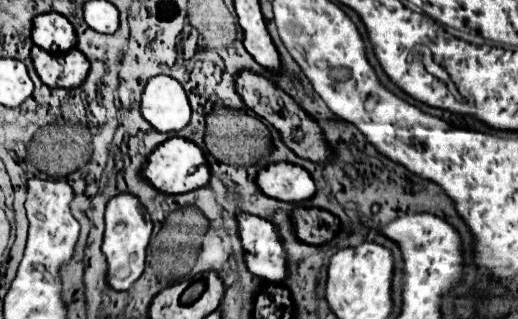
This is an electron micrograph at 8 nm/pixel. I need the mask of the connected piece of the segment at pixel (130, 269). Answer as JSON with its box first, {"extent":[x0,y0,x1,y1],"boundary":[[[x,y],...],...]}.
{"extent":[102,195,152,291],"boundary":[[[116,195],[114,199],[108,201],[102,253],[108,263],[106,283],[110,285],[110,289],[128,291],[132,283],[142,275],[150,235],[152,235],[152,221],[148,219],[144,207],[138,203],[134,195]]]}

